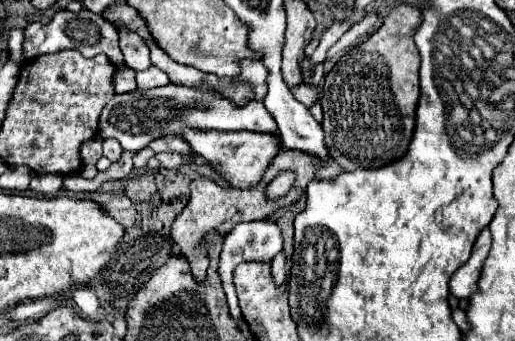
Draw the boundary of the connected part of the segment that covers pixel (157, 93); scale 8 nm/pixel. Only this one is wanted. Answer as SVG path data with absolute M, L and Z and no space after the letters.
M164 85L152 89L152 99L146 99L138 91L114 95L112 101L104 107L104 115L100 115L98 133L100 137L116 139L122 149L128 151L140 151L156 137L174 133L182 135L186 127L192 129L218 129L218 131L260 131L260 133L272 133L278 137L276 121L270 117L268 109L264 109L262 101L250 101L244 107L232 105L228 99L224 99L218 93L200 91L196 87L184 87L184 85Z

